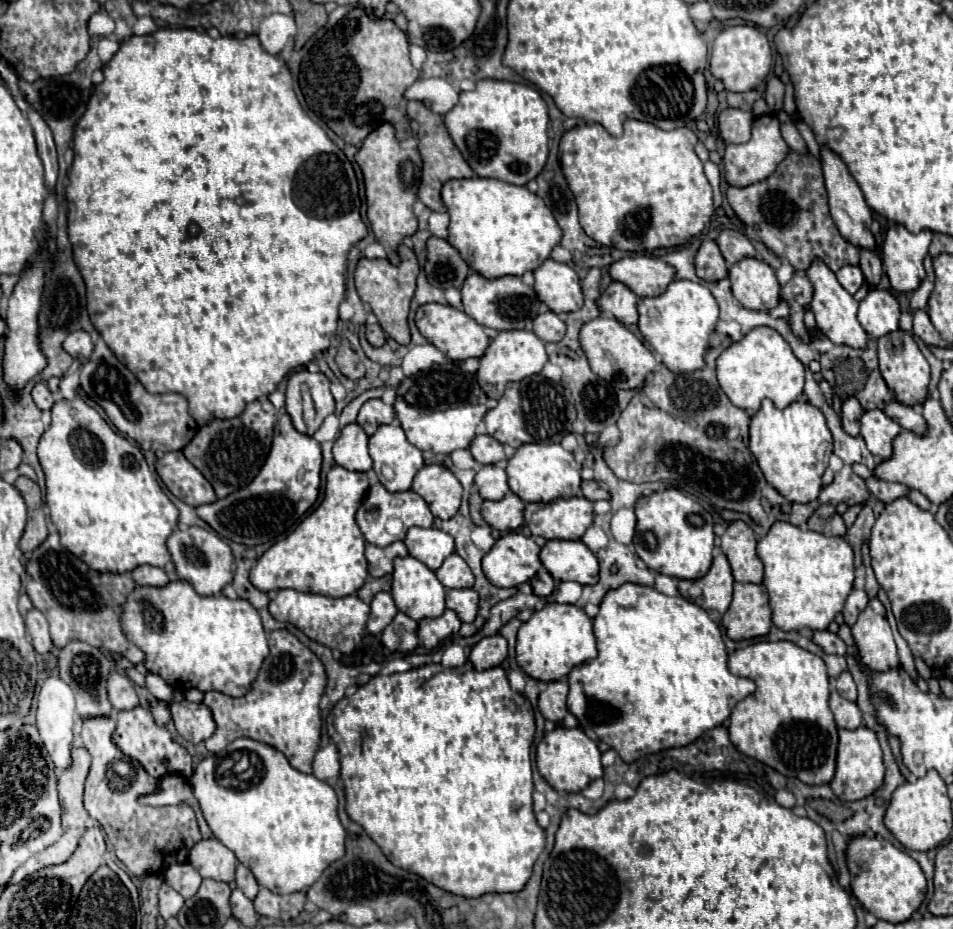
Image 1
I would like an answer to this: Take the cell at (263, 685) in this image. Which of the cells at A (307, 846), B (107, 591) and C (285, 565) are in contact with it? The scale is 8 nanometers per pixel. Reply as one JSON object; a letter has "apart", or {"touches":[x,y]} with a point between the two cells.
{"A":{"touches":[269,745]},"B":"apart","C":"apart"}

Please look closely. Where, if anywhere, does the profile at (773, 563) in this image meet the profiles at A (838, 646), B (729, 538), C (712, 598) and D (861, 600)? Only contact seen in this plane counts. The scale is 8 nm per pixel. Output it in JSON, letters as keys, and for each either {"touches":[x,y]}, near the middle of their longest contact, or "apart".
{"A":{"touches":[819,629]},"B":{"touches":[761,561]},"C":"apart","D":{"touches":[846,599]}}

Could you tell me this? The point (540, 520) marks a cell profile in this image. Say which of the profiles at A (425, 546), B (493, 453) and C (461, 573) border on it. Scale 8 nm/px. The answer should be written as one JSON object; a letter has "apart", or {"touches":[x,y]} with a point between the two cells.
{"A":"apart","B":"apart","C":"apart"}

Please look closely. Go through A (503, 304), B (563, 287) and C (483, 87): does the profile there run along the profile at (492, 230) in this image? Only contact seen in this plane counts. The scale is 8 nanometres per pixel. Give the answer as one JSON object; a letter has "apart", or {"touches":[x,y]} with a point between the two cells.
{"A":{"touches":[483,275]},"B":{"touches":[541,264]},"C":{"touches":[500,179]}}

